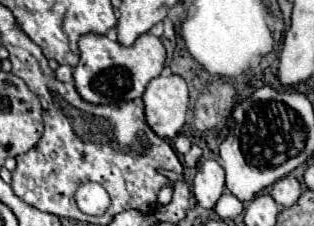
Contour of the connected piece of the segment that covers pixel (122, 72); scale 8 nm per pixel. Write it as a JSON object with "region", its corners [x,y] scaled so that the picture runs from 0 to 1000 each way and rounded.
{"region":[[[277,150],[252,177],[258,265],[232,310],[245,407],[264,442],[290,460],[366,460],[398,442],[449,434],[475,354],[513,327],[525,301],[525,204],[513,168],[487,150],[455,150],[430,177],[424,204],[392,204],[373,177],[347,177],[341,159]]]}

